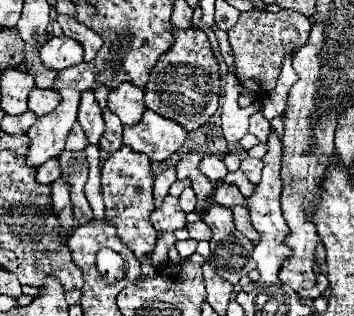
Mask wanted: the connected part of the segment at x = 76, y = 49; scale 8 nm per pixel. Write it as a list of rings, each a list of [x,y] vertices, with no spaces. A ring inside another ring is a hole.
[[[54,36],[40,50],[40,58],[44,66],[52,70],[64,70],[68,66],[80,64],[82,56],[84,56],[82,46],[68,36]]]

